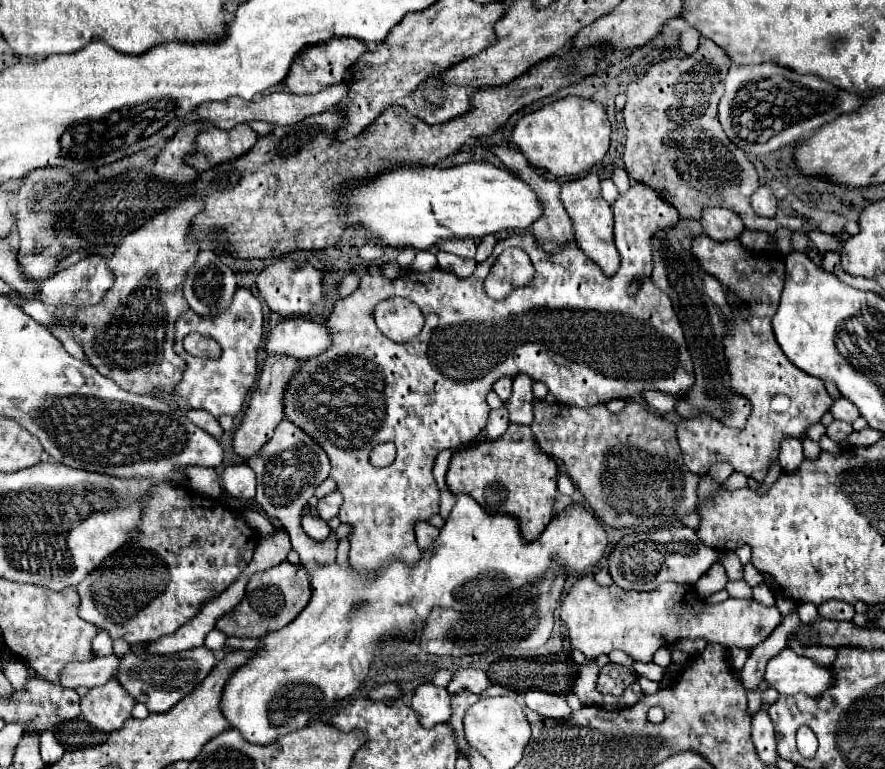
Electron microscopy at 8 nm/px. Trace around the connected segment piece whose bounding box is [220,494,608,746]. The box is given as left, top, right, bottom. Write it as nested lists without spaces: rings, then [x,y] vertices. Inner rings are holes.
[[[458,494],[456,504],[446,524],[440,528],[436,542],[422,552],[422,558],[414,566],[408,562],[390,560],[388,566],[382,566],[376,572],[360,572],[348,564],[336,562],[310,568],[312,598],[308,606],[290,626],[266,634],[252,658],[234,670],[222,690],[220,710],[230,726],[236,728],[248,742],[260,746],[276,742],[276,738],[302,730],[318,714],[324,714],[334,704],[352,696],[368,676],[372,658],[382,652],[384,640],[406,638],[408,634],[418,636],[426,626],[430,610],[436,606],[470,612],[484,600],[484,596],[494,592],[508,594],[510,590],[530,586],[534,580],[538,582],[552,564],[564,568],[568,576],[580,576],[582,572],[600,564],[606,548],[606,528],[600,524],[600,518],[586,510],[582,502],[572,502],[562,512],[556,512],[546,530],[536,540],[528,542],[520,532],[516,516],[488,514],[478,502],[474,502],[472,496]]]

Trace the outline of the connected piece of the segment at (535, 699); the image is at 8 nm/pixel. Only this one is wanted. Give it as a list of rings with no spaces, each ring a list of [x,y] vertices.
[[[528,690],[524,700],[526,700],[526,706],[530,710],[534,710],[536,714],[546,716],[546,718],[568,718],[572,712],[568,702],[566,702],[566,696],[562,696],[562,694]]]

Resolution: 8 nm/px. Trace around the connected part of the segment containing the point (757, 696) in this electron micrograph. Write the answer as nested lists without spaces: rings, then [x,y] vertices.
[[[762,682],[756,692],[750,692],[750,694],[748,694],[748,714],[754,714],[758,708],[764,706],[764,704],[762,704],[762,690],[766,690],[766,688],[768,688],[766,682]]]

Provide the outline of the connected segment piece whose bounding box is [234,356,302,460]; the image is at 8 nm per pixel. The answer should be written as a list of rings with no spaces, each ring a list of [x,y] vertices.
[[[268,356],[266,358],[260,380],[258,380],[258,388],[248,402],[246,416],[240,424],[240,428],[234,432],[234,450],[242,458],[248,460],[254,454],[258,454],[258,450],[272,438],[280,420],[284,420],[282,396],[286,394],[286,382],[290,382],[290,378],[298,372],[298,366],[302,366],[302,360],[298,360],[298,358],[282,358],[282,356]]]

